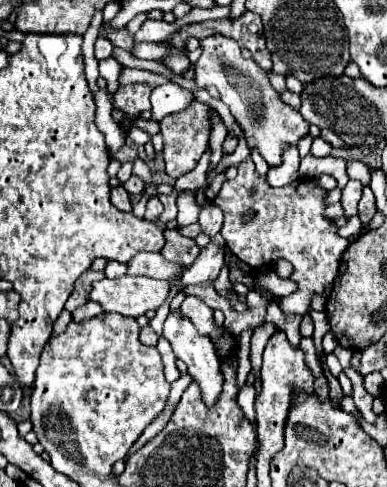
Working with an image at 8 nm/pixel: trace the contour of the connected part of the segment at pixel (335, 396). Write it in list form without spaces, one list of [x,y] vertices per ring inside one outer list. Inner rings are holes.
[[[323,353],[322,355],[322,370],[324,375],[326,376],[328,383],[329,383],[329,398],[333,405],[340,406],[341,399],[343,397],[343,391],[340,386],[340,383],[337,378],[334,376],[331,376],[331,373],[329,372],[329,368],[326,364],[326,354]]]

